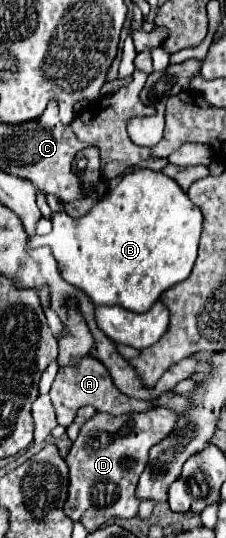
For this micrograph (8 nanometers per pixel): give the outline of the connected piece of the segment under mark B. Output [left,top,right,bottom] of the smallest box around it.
[28,169,202,313]

